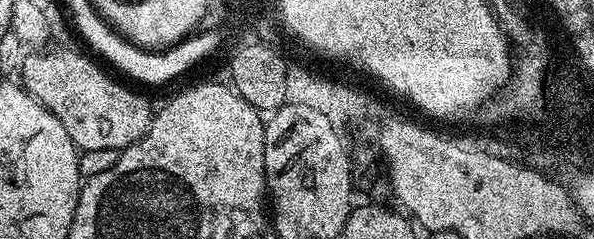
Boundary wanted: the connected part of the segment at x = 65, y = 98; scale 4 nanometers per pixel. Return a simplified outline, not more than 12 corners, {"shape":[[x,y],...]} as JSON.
{"shape":[[70,48],[35,51],[20,83],[75,148],[118,152],[149,102]]}

